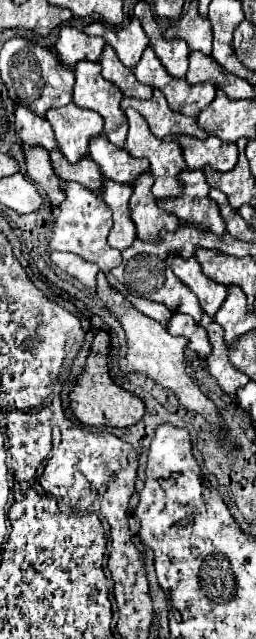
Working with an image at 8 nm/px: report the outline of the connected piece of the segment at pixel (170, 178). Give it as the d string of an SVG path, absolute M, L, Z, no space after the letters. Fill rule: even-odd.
M133 108L125 110L125 114L127 114L127 120L129 120L129 134L127 134L127 140L125 140L125 148L129 150L131 156L149 160L149 164L151 164L149 170L151 170L151 174L155 178L153 196L157 200L161 200L161 198L167 198L167 196L181 194L181 184L177 182L177 176L179 176L181 170L187 168L185 160L183 160L183 154L181 154L181 146L177 146L175 140L159 140L159 138L155 138L151 134L145 118L141 114L137 114Z

